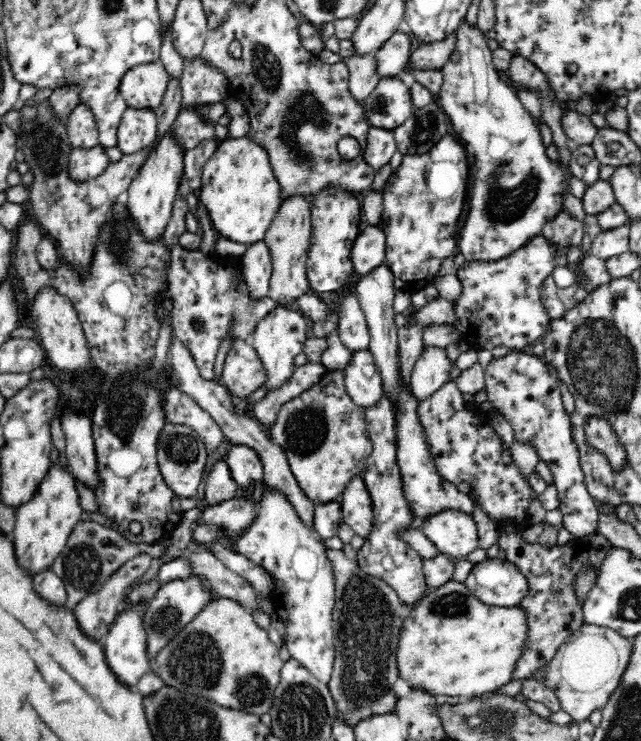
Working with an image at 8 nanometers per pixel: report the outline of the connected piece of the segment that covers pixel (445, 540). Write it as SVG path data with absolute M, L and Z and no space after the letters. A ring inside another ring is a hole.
M442 510L431 515L417 528L449 557L464 558L478 548L478 528L472 516L459 510Z

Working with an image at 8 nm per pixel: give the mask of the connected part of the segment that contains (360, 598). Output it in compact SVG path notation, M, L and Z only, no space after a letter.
M327 550L335 576L334 669L328 684L333 694L337 718L352 725L374 715L393 713L396 708L394 684L398 680L394 652L402 620L412 605L404 605L392 587L376 577L366 575L357 563L346 558L342 550Z

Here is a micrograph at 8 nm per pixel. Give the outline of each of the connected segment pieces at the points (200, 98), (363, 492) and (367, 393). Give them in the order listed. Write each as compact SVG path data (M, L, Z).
M198 57L186 62L180 78L182 89L181 109L200 107L221 102L228 94L228 81L218 69L206 65Z
M362 475L354 477L346 485L339 500L342 523L364 538L370 535L373 526L372 501Z
M369 348L352 351L352 360L342 368L342 373L346 391L358 407L366 409L382 398L382 376Z

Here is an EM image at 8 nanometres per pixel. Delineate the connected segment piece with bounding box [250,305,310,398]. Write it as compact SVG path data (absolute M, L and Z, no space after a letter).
M282 305L276 307L258 323L250 343L266 371L266 383L262 387L268 391L263 398L286 386L292 378L292 373L299 368L295 365L294 358L303 352L304 342L307 339L306 330L309 326L307 318L301 312L294 307L282 307Z

